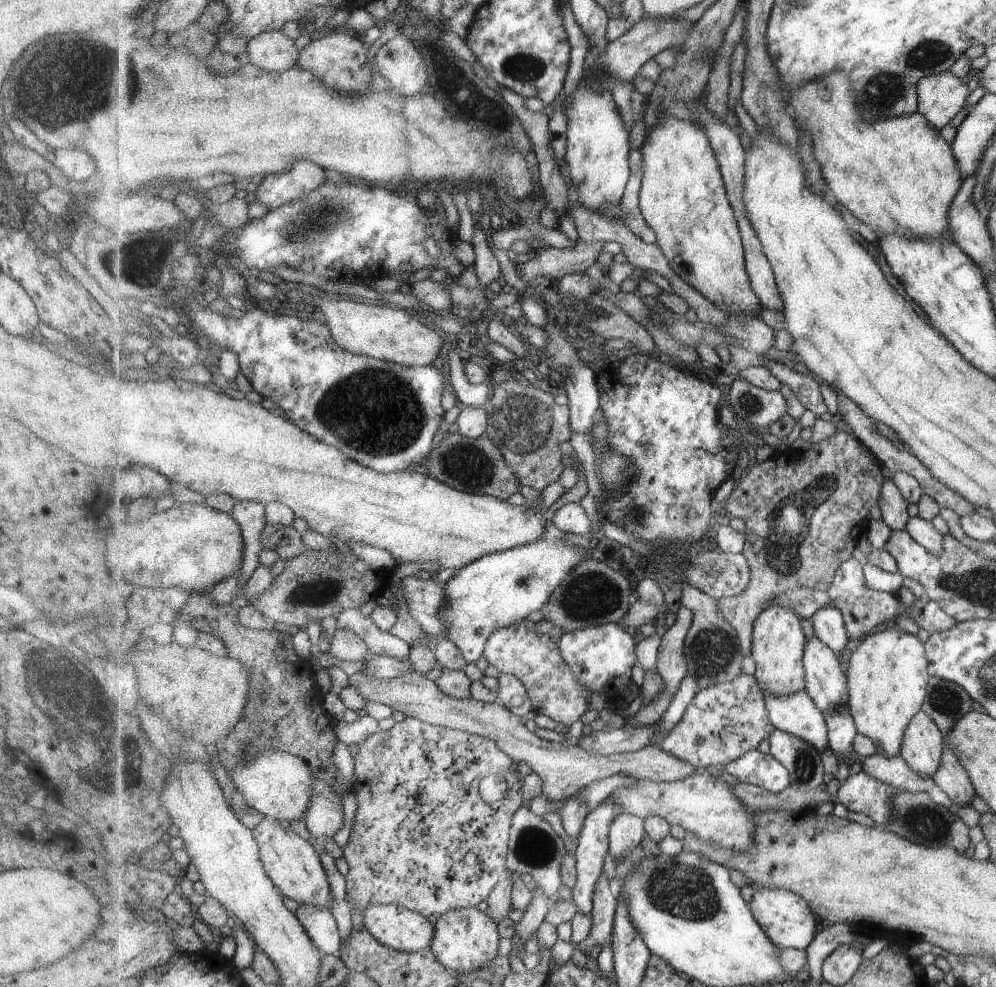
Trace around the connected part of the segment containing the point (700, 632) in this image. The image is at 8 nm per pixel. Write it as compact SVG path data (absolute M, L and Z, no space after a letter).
M685 583L681 586L681 597L678 606L687 607L693 612L693 624L685 640L685 658L688 662L688 674L697 676L699 689L719 683L735 680L743 674L743 654L737 630L721 614L719 599Z

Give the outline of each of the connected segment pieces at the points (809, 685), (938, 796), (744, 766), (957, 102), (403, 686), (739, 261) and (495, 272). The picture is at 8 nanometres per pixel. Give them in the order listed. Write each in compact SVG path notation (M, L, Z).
M814 635L807 638L803 662L806 691L818 703L823 714L833 714L837 708L845 708L849 702L849 681L843 656Z
M876 754L859 758L861 771L867 772L871 778L879 780L883 784L895 786L895 788L909 792L928 792L935 802L953 812L970 827L979 826L980 813L970 807L962 807L954 802L943 792L943 789L932 778L923 778L919 772L915 772L903 756L885 756Z
M757 749L747 752L739 760L733 760L725 770L741 783L757 785L775 794L791 785L790 770L770 752L763 754Z
M950 71L922 78L918 84L918 111L931 126L941 130L969 102L973 86L967 77L957 78Z
M361 671L348 678L348 685L353 686L365 701L371 700L387 704L392 709L401 711L407 717L415 717L435 726L462 730L494 740L507 754L511 755L511 758L516 761L523 760L533 772L541 776L543 795L547 796L549 802L565 800L567 797L573 796L583 786L587 786L595 780L611 778L615 774L667 782L682 781L689 776L697 775L697 772L693 772L695 770L693 764L676 758L665 748L657 745L649 745L638 751L603 756L583 750L577 745L563 746L563 744L543 740L531 730L527 730L527 726L522 722L522 717L513 714L500 702L484 703L475 699L459 700L445 694L437 686L436 681L420 672L413 671L394 679L377 680L377 678L371 678L369 674L365 674L365 671Z
M663 114L661 122L644 138L639 150L643 162L639 191L640 212L646 224L653 230L656 243L669 259L671 268L730 317L744 314L759 318L764 309L763 302L759 295L755 294L746 269L746 250L738 217L731 206L726 182L723 180L722 166L707 133L693 120Z
M477 225L473 227L474 231L470 244L474 253L474 261L471 265L473 272L479 278L481 285L489 285L497 282L501 276L501 268L499 268L499 260L495 258L493 250L487 244L487 234Z

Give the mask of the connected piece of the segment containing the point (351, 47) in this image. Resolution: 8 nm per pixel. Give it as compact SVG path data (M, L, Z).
M344 30L332 31L328 36L311 41L300 51L298 64L301 68L317 72L319 78L327 82L331 88L339 88L345 92L359 90L363 92L372 84L371 68L369 68L369 49L361 38L360 34L346 32Z

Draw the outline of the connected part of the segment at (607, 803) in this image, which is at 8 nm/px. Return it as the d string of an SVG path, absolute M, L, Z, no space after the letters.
M607 796L599 805L587 812L585 828L583 828L578 842L575 843L574 855L577 861L577 884L571 891L575 902L577 902L578 912L583 912L587 916L593 912L595 890L597 890L597 885L603 874L605 854L610 849L611 822L615 822L615 818L619 818L622 808L623 806L619 806L619 802L613 802Z

